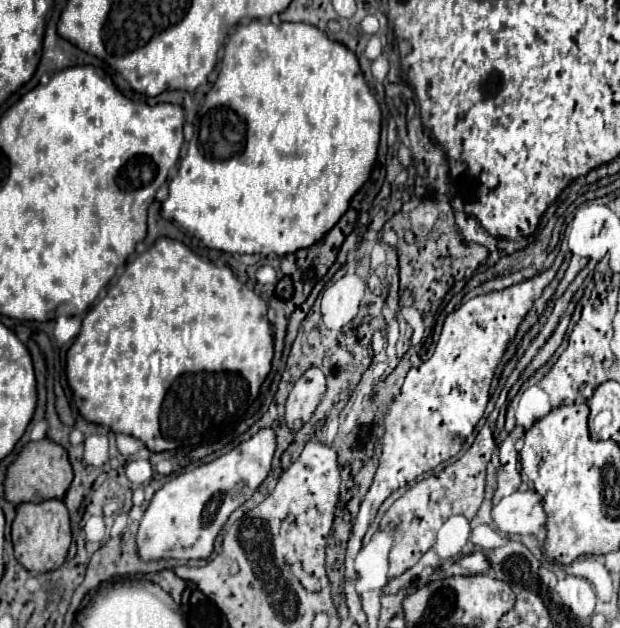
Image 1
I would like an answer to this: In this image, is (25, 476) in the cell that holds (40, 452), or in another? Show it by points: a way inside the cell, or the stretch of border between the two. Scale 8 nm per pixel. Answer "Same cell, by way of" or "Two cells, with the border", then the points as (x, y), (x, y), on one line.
Same cell, by way of (30, 462)

